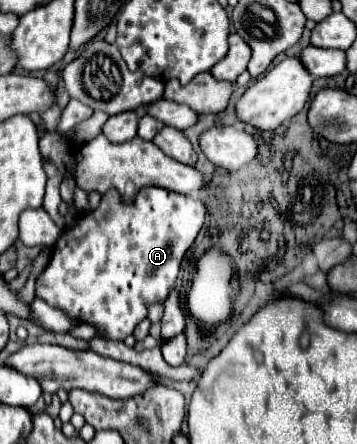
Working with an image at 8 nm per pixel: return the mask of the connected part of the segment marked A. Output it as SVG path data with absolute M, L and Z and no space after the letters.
M146 186L130 204L120 202L116 190L108 190L96 210L78 212L76 224L60 232L46 270L36 280L36 298L60 306L72 318L96 326L106 340L124 340L146 318L148 306L162 304L176 282L180 262L204 226L206 208L192 196L176 194L158 186Z

